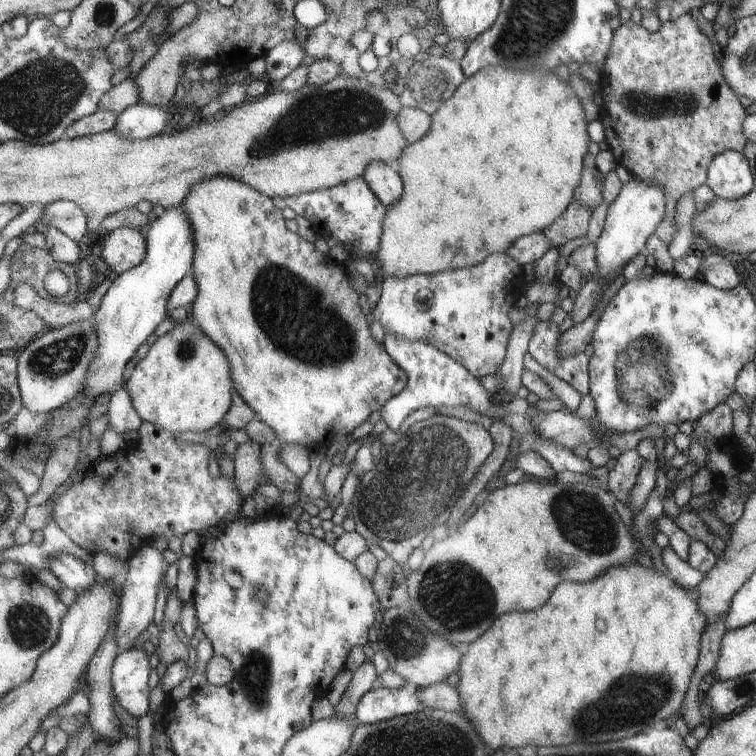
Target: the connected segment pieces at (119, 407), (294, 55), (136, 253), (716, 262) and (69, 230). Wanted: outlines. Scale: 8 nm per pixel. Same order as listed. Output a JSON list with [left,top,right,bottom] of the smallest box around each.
[[108,387,143,434],[265,40,306,81],[102,227,147,274],[701,252,742,290],[36,201,88,244]]

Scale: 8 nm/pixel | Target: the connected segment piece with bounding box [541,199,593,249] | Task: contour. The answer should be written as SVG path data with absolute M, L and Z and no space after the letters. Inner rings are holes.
M574 199L564 214L541 232L544 232L544 236L552 242L552 247L556 246L560 249L569 240L584 237L587 234L592 211L592 208Z

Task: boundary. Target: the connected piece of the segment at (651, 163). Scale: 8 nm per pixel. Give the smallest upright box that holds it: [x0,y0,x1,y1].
[598,14,750,216]

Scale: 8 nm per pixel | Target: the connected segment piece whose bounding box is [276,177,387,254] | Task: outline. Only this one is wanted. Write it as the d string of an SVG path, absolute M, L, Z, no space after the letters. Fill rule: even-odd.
M362 177L352 178L352 181L326 190L276 198L276 205L280 206L280 209L291 209L296 215L307 218L318 235L333 236L344 247L353 247L366 254L376 254L380 250L380 236L387 208Z

